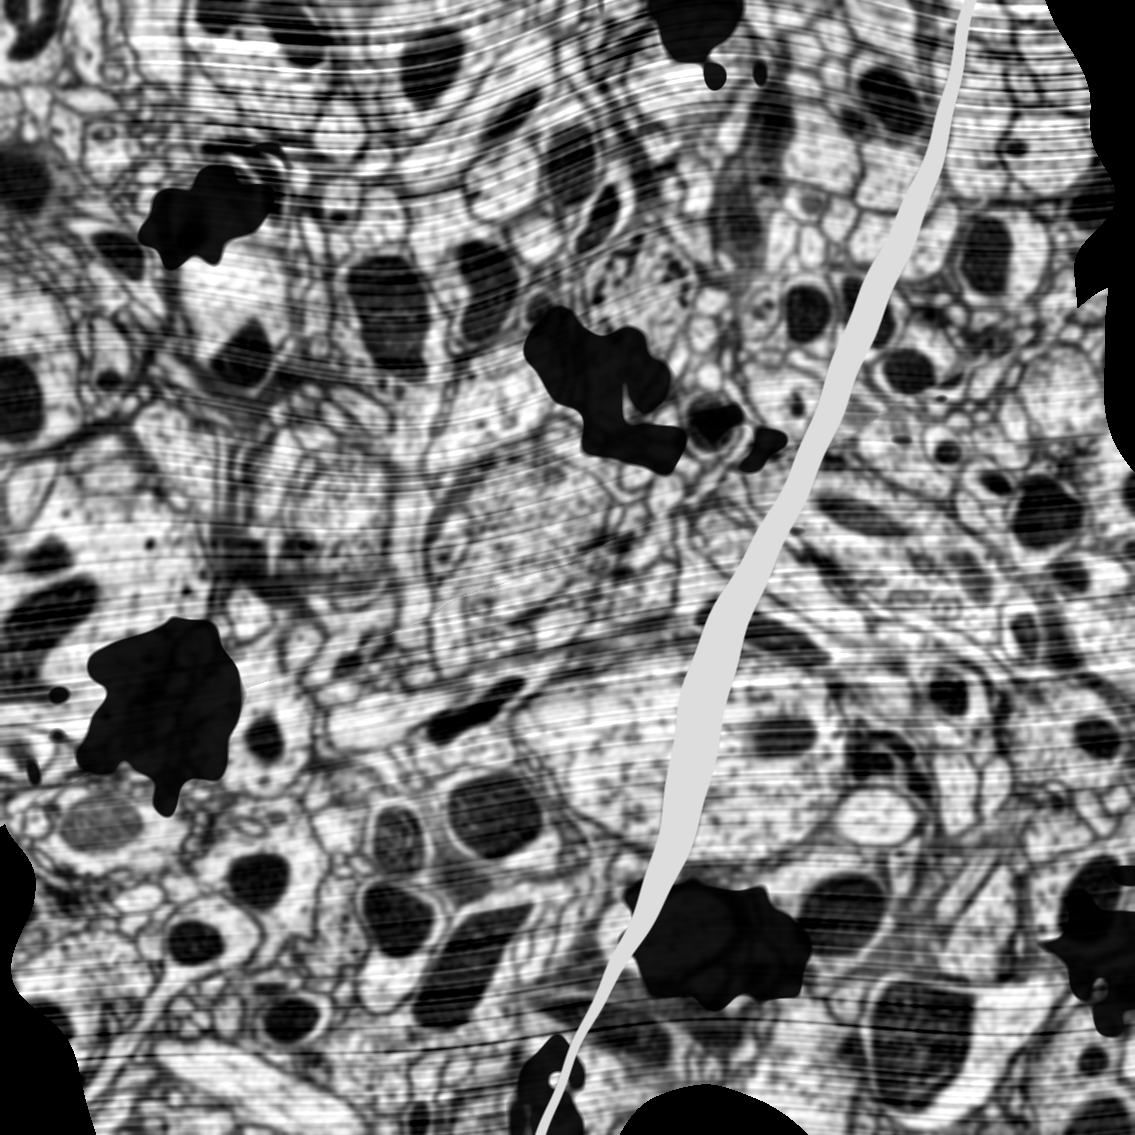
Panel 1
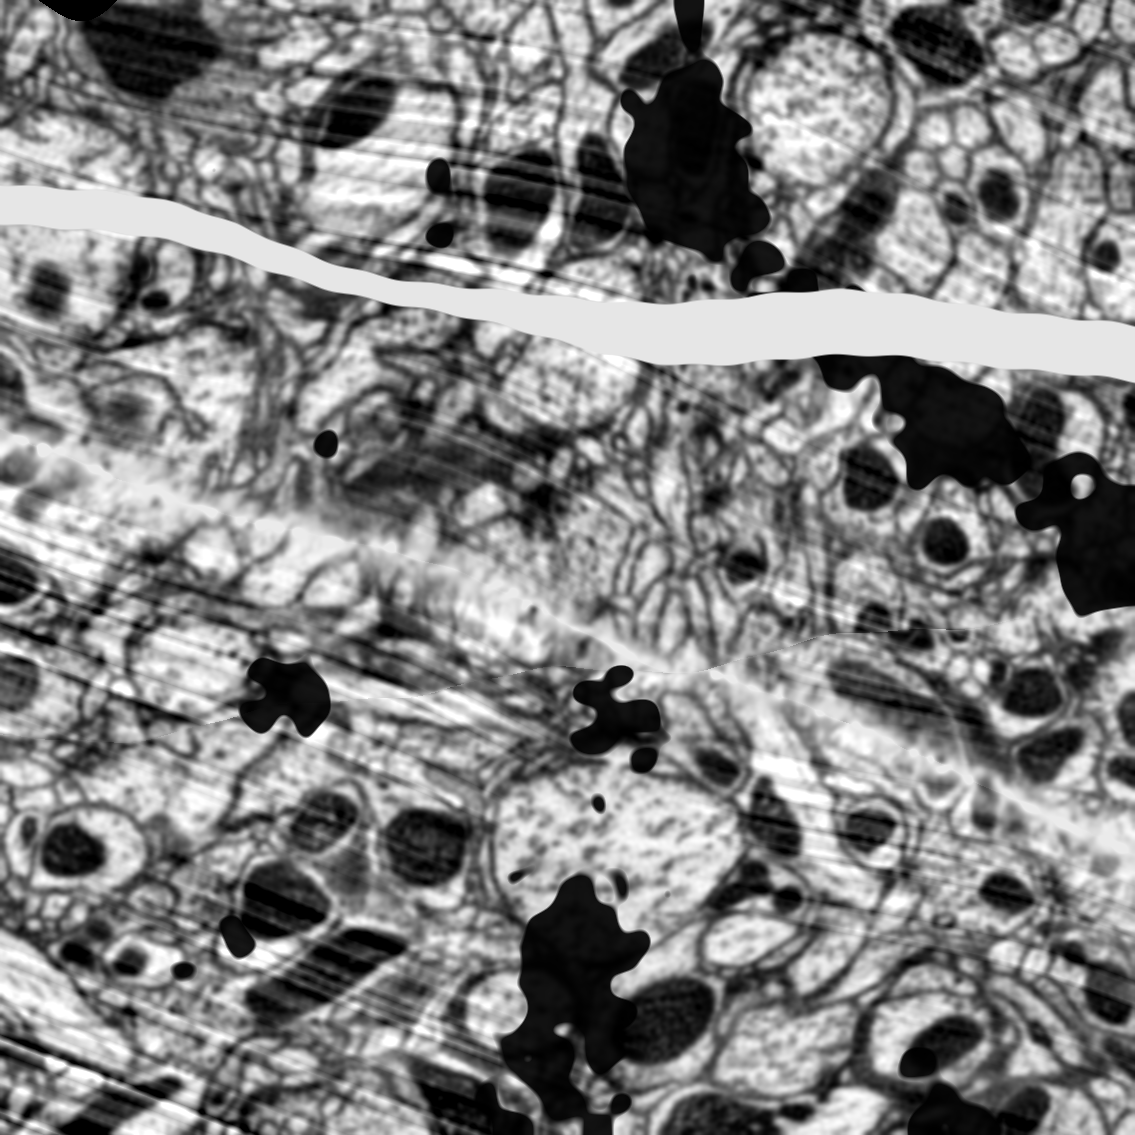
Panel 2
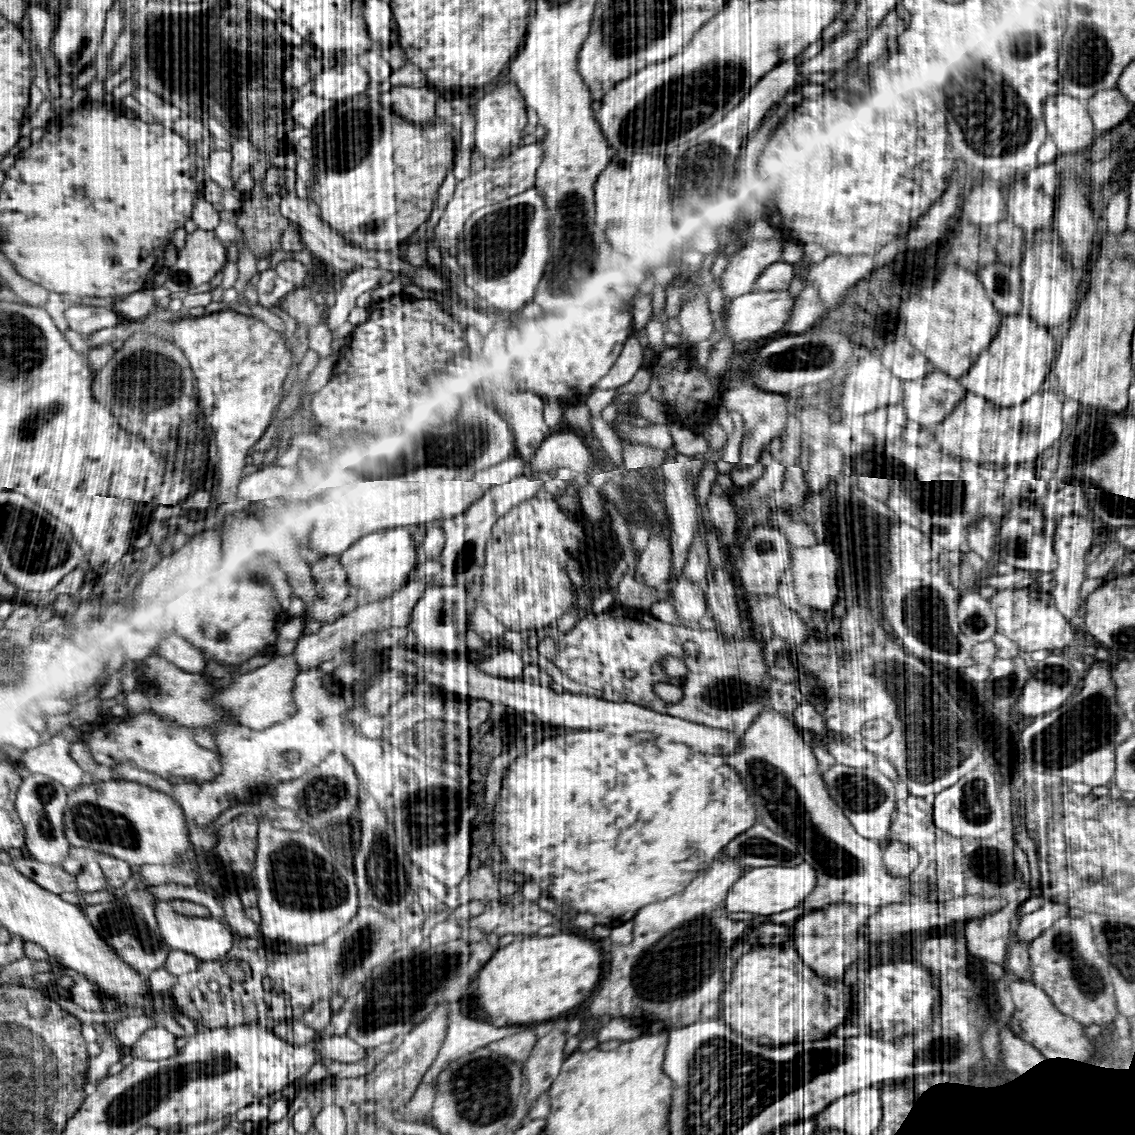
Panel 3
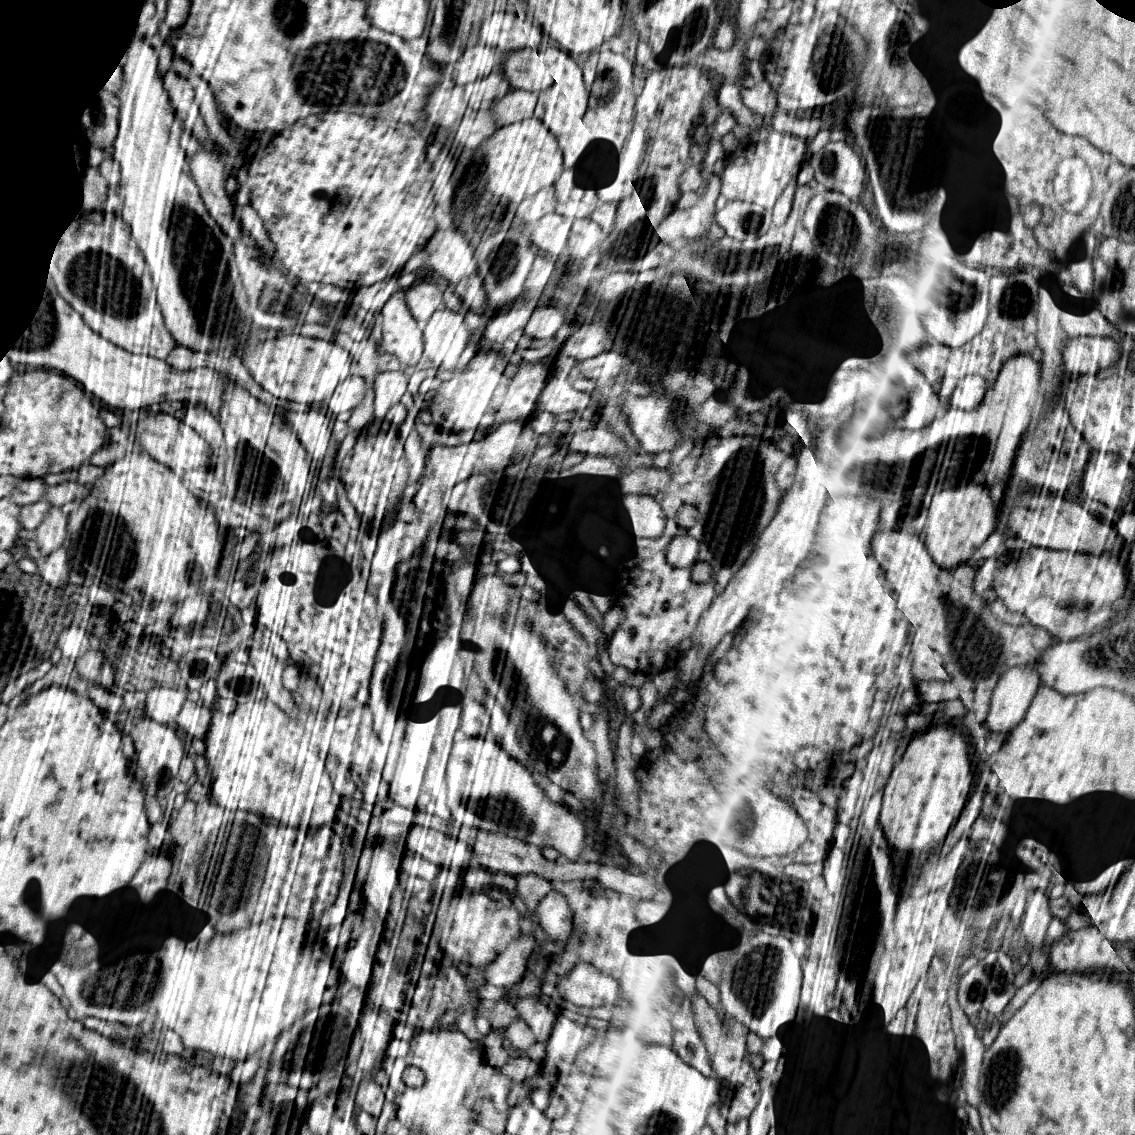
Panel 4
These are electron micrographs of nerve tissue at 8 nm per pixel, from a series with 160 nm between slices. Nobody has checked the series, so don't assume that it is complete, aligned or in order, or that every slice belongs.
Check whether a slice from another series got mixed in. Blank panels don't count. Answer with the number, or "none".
none

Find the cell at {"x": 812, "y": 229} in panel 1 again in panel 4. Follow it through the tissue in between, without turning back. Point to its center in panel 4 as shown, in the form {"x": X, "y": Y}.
{"x": 584, "y": 238}

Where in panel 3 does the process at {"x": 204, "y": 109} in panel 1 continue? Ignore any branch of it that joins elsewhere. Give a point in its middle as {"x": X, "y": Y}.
{"x": 380, "y": 19}

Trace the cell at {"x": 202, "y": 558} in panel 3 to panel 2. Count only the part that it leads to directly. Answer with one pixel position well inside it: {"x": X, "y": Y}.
{"x": 109, "y": 628}

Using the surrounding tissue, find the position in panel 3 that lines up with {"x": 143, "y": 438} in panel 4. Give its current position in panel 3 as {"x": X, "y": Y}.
{"x": 490, "y": 114}

